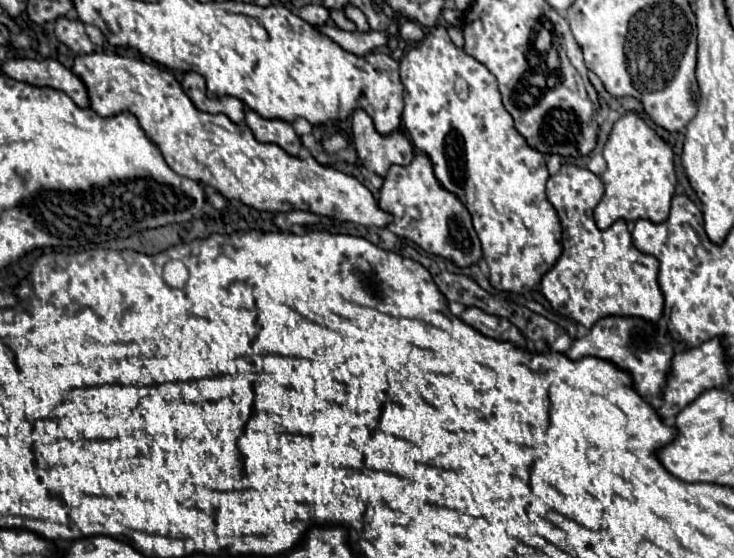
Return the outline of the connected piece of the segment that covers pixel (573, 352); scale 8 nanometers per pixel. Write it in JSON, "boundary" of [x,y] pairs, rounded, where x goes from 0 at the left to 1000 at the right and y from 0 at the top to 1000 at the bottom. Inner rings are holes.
{"boundary":[[[827,566],[816,573],[797,606],[786,606],[781,620],[770,631],[770,638],[778,645],[811,638],[811,642],[835,649],[843,663],[860,674],[862,699],[871,703],[873,710],[901,706],[901,695],[911,670],[917,634],[920,634],[920,613],[917,613],[917,602],[911,602],[911,591],[903,573],[901,581],[890,581],[873,570],[846,570],[846,566]],[[892,602],[898,602],[898,613]]]}

